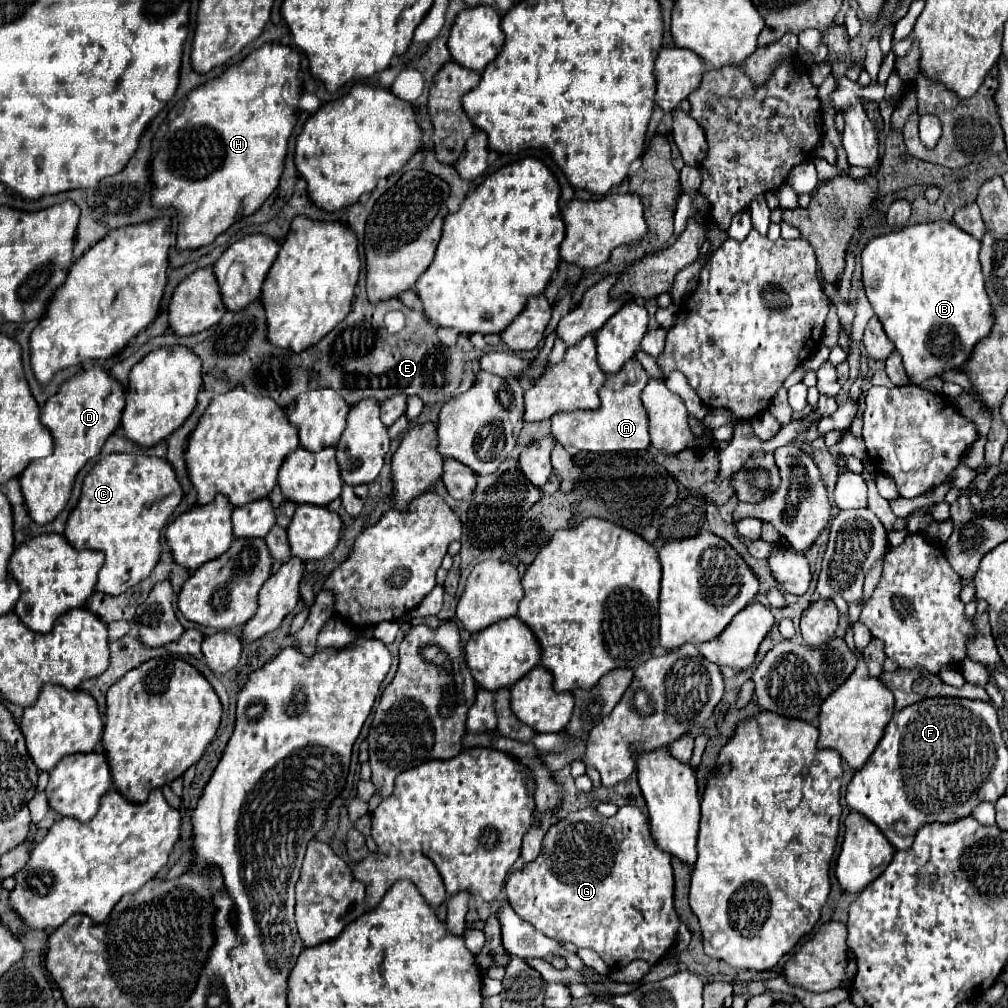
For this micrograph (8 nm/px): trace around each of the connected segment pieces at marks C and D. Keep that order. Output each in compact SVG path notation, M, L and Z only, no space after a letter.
M109 454L91 468L91 472L83 480L81 498L75 510L69 514L63 536L75 550L101 550L105 554L105 564L97 576L99 592L107 596L119 596L149 576L161 552L159 546L161 530L167 518L179 506L181 498L183 490L175 478L175 472L171 464L163 458L143 456L143 454Z
M99 366L69 378L59 392L43 404L41 422L53 436L53 454L33 460L19 476L25 508L35 524L43 526L51 522L65 508L77 472L101 452L105 440L119 428L123 406L125 392L121 384Z

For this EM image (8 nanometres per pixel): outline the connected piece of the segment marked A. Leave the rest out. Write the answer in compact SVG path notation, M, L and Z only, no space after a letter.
M631 358L625 362L621 372L607 376L599 388L601 406L597 410L575 410L557 412L551 418L551 434L561 446L577 446L589 452L617 452L617 450L641 450L651 444L647 430L647 414L641 406L641 390L647 386L649 376L643 366Z

